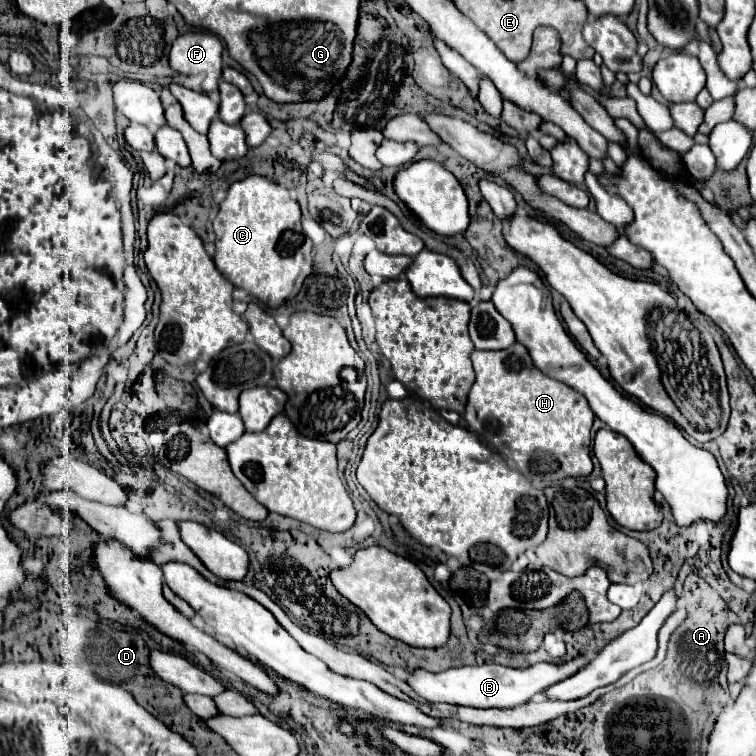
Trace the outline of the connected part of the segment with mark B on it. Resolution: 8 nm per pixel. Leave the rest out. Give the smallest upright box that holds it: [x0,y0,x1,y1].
[408,656,592,708]

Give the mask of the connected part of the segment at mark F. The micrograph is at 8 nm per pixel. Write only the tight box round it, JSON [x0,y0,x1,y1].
[170,32,222,92]

